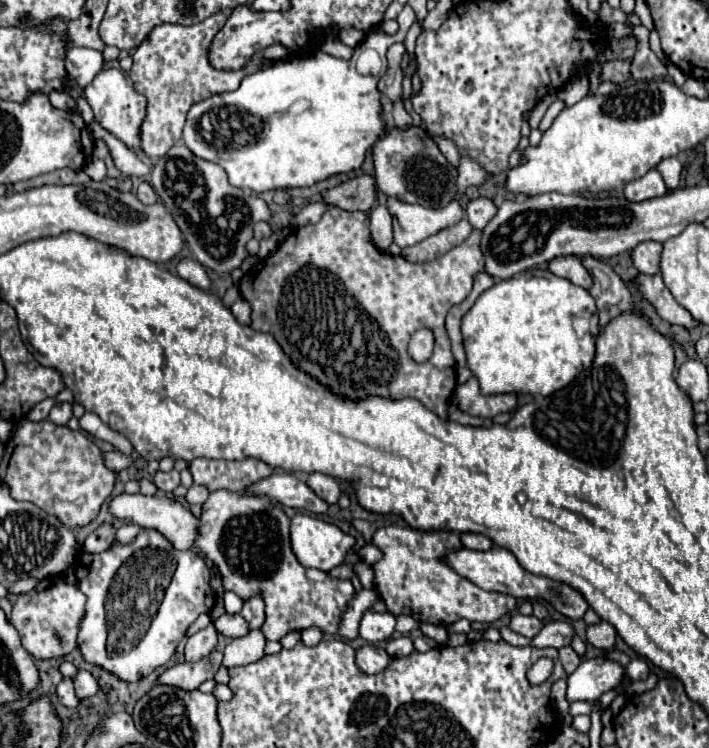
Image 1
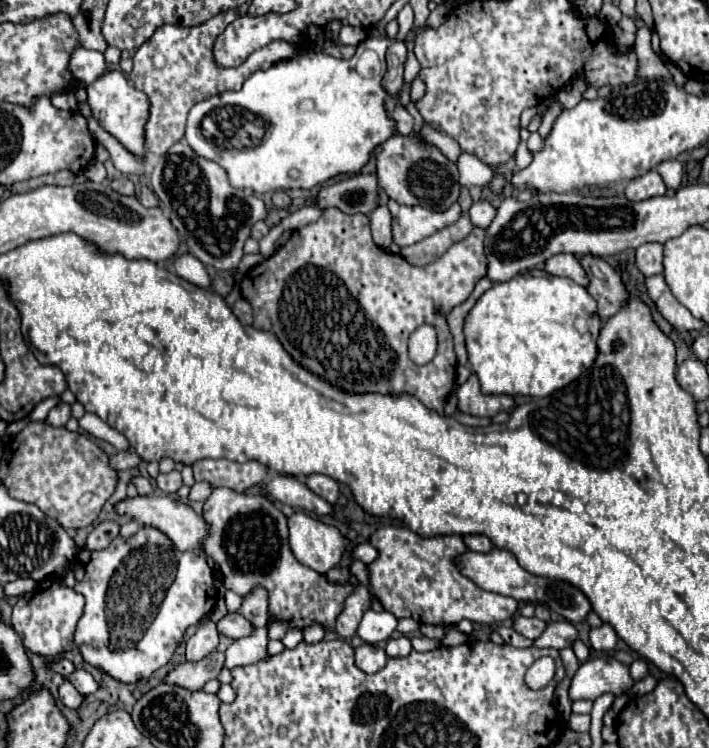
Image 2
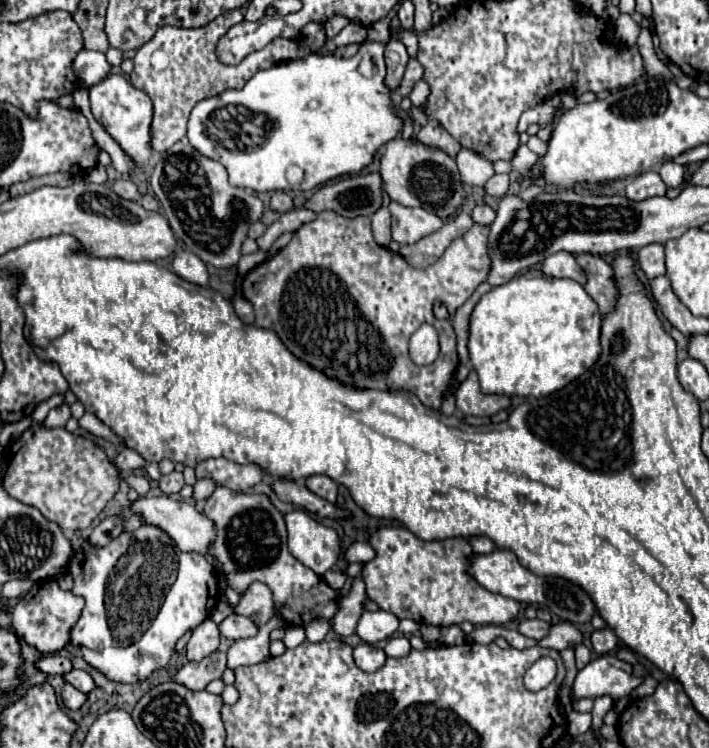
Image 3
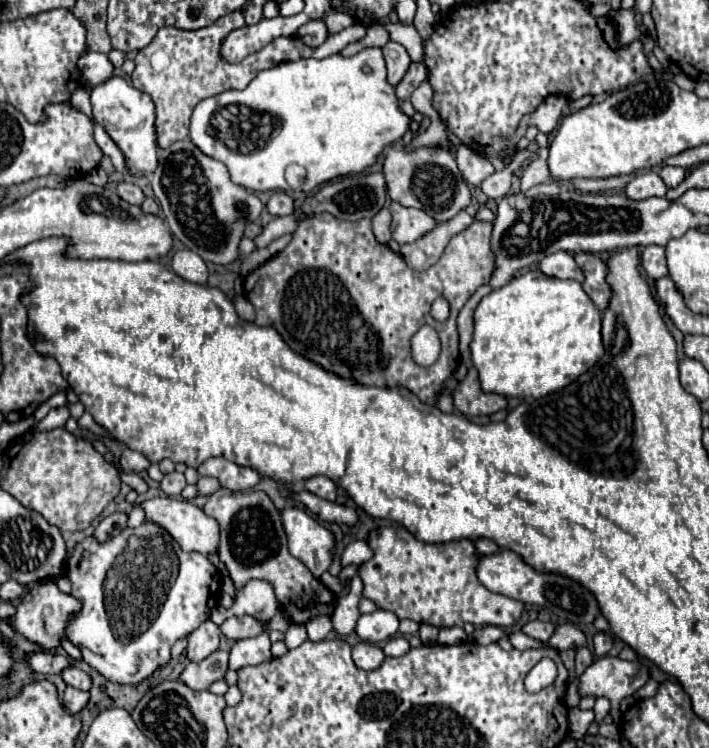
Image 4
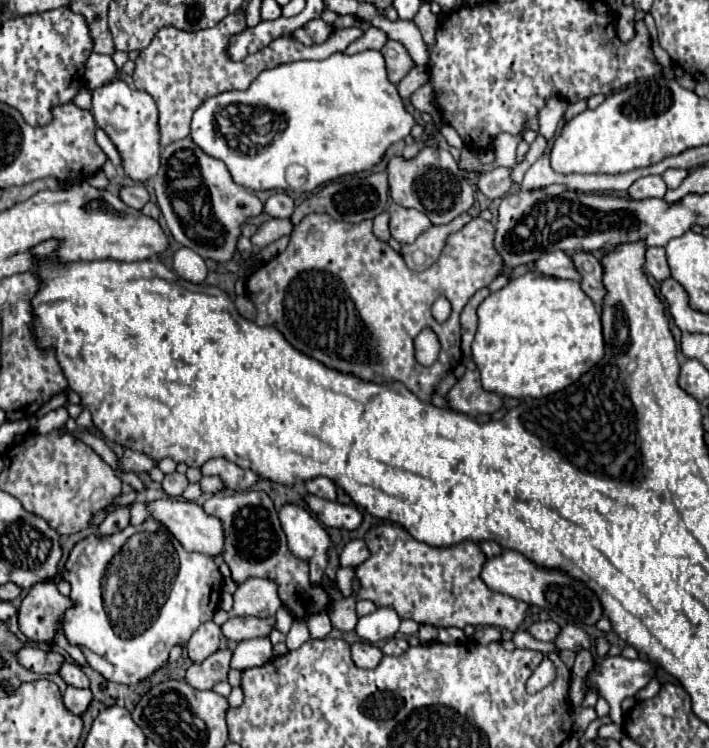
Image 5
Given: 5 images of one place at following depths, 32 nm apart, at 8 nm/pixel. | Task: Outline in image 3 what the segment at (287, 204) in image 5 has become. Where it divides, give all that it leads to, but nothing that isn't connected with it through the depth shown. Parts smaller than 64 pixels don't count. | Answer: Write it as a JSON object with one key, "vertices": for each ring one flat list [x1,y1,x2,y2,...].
{"vertices":[[274,192,272,194,272,200,270,200,270,210,274,212,280,212,280,214,286,214,290,212,294,206,292,206,292,198,284,192]]}

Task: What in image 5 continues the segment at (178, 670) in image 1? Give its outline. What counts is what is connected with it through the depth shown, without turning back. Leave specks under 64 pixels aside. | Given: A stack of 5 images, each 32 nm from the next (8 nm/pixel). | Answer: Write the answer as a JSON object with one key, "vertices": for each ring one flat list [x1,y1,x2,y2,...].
{"vertices":[[218,650,212,656,208,656,204,662,192,664,186,670,186,682,198,690,210,690,218,682,228,680,230,660,232,660,232,650]]}

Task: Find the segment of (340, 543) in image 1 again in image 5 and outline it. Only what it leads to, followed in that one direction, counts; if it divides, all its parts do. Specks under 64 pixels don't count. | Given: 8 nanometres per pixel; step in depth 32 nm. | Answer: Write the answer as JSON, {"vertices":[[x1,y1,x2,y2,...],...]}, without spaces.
{"vertices":[[284,504,280,510,278,510,278,518,280,518,280,524,288,536,288,548,292,554,296,554,298,558,306,558,310,562,310,582,316,584,316,586,322,585,322,576,324,574,324,568,326,568,326,562,328,562,328,548,330,548,330,536,328,532,324,530,324,526,320,522,316,522,308,512,306,508,298,506,298,504]]}

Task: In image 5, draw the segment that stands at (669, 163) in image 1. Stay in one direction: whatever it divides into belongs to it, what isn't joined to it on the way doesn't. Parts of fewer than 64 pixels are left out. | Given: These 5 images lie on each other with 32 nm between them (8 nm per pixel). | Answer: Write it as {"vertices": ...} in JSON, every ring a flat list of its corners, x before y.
{"vertices":[[670,168,662,174,666,186,672,190,672,188,678,188,682,184,682,180,688,176,688,170,680,170,680,168]]}

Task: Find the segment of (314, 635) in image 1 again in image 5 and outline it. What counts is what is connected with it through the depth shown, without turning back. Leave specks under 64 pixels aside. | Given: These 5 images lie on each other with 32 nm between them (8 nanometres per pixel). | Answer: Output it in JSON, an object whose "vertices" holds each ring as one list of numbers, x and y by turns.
{"vertices":[[326,612,312,614,306,622,308,622,308,628,310,628,310,636,312,636,312,638,324,638,324,636,328,636,328,632,332,630,332,624,330,624]]}

